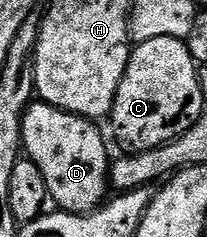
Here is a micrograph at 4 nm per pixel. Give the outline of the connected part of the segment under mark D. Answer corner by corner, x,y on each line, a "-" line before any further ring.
44,102
29,105
21,118
21,146
24,155
39,166
47,182
49,200
60,211
84,214
102,207
105,191
110,191
111,155
96,123
84,116
72,116

